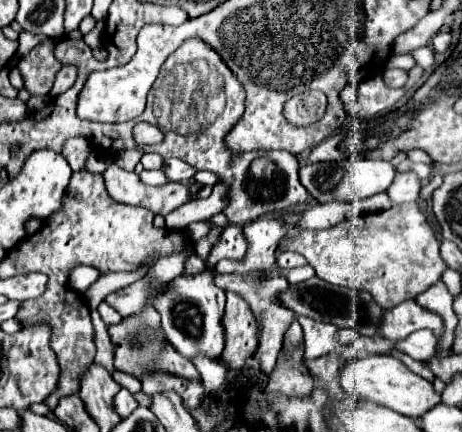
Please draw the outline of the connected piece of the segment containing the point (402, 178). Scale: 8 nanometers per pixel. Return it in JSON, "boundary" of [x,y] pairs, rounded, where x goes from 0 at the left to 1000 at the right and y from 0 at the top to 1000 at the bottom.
{"boundary":[[[877,398],[877,403],[859,403],[851,426],[842,431],[838,449],[846,454],[846,463],[855,472],[872,472],[872,468],[894,468],[907,458],[911,444],[911,417],[898,398]]]}

